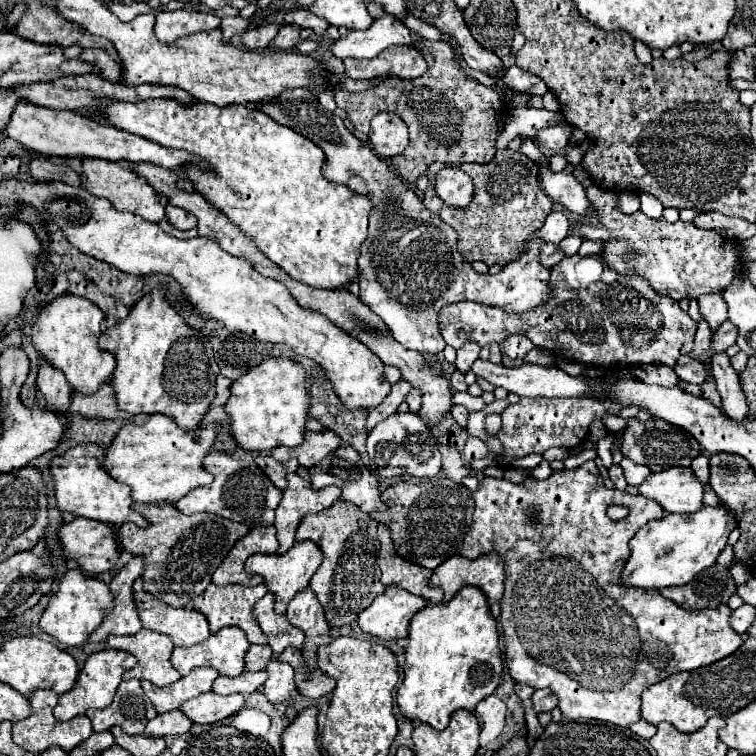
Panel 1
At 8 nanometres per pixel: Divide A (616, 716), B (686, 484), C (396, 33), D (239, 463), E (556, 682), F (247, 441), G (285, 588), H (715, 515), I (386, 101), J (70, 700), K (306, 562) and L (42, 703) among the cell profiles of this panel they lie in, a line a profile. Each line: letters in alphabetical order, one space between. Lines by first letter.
A E
B
C
D
F
G K
H
I
J
L

